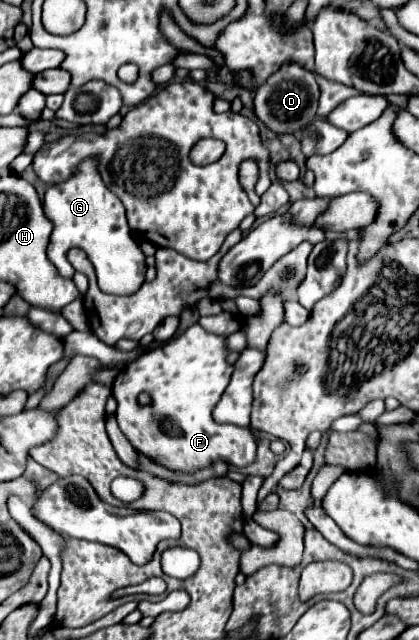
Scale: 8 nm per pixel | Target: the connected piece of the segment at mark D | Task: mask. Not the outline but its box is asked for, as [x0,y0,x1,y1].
[253,64,319,134]

